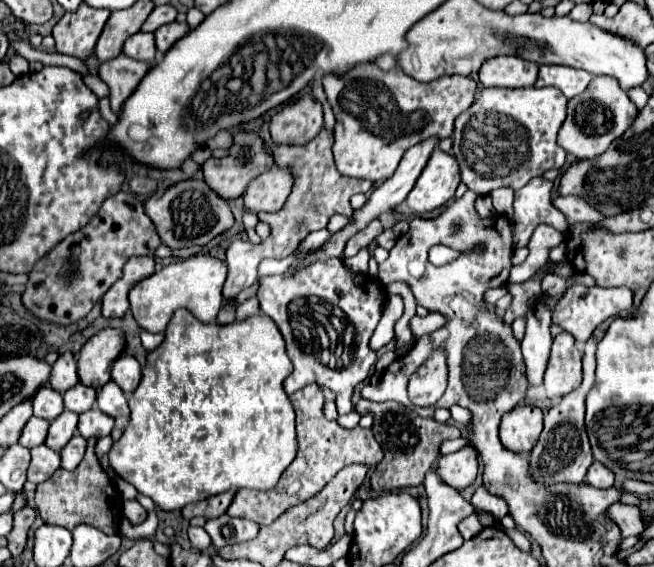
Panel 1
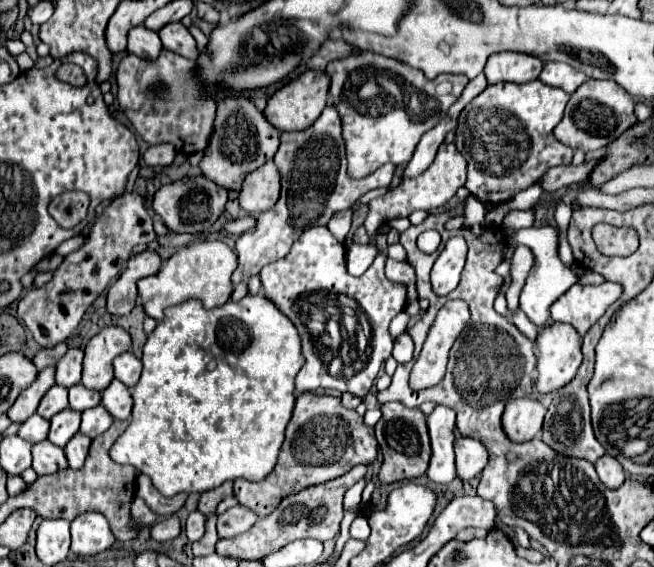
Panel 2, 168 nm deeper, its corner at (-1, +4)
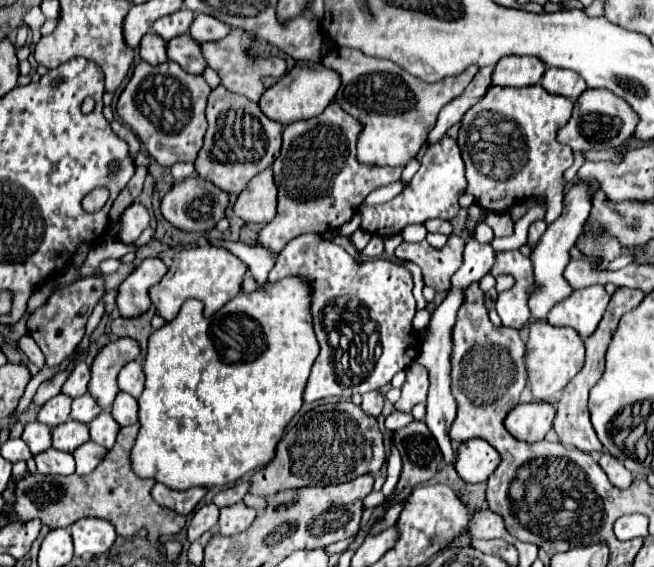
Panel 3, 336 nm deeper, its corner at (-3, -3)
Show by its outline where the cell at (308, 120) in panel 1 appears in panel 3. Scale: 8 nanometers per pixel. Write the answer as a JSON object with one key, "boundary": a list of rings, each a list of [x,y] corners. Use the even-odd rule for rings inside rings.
{"boundary":[[[297,62],[297,66],[291,72],[287,72],[277,84],[265,90],[259,106],[269,120],[279,122],[281,126],[289,126],[293,122],[319,116],[319,112],[323,112],[333,102],[339,86],[341,86],[339,74],[327,70],[323,64],[311,66],[311,62]]]}

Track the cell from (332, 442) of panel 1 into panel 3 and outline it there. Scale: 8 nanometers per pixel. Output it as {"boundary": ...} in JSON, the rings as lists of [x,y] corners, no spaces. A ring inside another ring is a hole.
{"boundary":[[[339,402],[323,404],[301,416],[301,420],[289,428],[277,446],[275,460],[251,476],[249,494],[269,498],[291,488],[341,484],[361,474],[377,474],[383,462],[385,446],[377,418],[363,414],[353,402],[343,402],[341,406]]]}

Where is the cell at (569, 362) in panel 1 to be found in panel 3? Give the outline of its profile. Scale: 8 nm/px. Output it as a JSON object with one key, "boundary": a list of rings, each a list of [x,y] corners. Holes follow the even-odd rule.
{"boundary":[[[533,322],[529,326],[527,370],[535,400],[551,400],[553,396],[557,396],[569,384],[569,380],[583,368],[583,362],[585,346],[581,336],[573,328],[557,328],[547,322]]]}

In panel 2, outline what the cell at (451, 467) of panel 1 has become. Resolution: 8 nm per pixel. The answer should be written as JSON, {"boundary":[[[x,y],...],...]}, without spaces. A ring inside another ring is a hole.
{"boundary":[[[459,437],[455,441],[455,455],[457,455],[457,477],[463,481],[477,477],[487,465],[489,457],[485,445],[473,437]]]}

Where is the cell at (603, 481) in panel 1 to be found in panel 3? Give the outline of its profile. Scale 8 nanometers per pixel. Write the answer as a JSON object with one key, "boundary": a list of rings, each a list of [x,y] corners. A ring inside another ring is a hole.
{"boundary":[[[603,452],[601,458],[599,458],[599,466],[603,468],[603,472],[607,474],[607,478],[609,478],[609,482],[611,482],[613,486],[617,486],[617,488],[621,488],[621,490],[625,490],[625,488],[631,486],[633,474],[627,472],[625,466],[623,466],[623,462],[619,462],[615,456]]]}

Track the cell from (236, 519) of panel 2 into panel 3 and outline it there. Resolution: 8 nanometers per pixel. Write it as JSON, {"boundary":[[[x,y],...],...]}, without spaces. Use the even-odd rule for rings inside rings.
{"boundary":[[[243,502],[235,506],[227,506],[221,510],[221,516],[219,516],[219,534],[221,536],[241,534],[253,524],[255,518],[257,518],[257,510],[247,508]]]}

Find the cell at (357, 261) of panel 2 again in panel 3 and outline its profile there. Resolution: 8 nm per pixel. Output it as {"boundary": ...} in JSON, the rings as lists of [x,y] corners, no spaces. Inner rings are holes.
{"boundary":[[[373,236],[373,238],[369,240],[369,244],[361,250],[361,254],[367,256],[367,258],[377,258],[377,256],[381,256],[381,254],[383,254],[383,238]]]}

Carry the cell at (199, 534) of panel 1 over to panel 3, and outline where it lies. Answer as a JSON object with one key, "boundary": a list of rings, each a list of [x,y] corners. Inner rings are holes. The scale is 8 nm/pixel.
{"boundary":[[[205,504],[201,506],[191,522],[189,522],[189,528],[187,528],[187,540],[189,542],[197,542],[201,538],[203,532],[207,530],[213,530],[217,526],[217,518],[219,518],[219,508],[215,504]]]}

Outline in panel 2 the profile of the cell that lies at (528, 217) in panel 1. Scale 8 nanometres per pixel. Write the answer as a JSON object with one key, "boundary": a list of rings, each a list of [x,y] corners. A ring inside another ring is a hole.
{"boundary":[[[591,159],[585,161],[581,165],[561,165],[561,167],[553,167],[545,173],[545,177],[539,181],[543,185],[543,189],[547,193],[553,193],[557,189],[565,189],[571,183],[577,183],[581,179],[589,179],[593,167],[597,167],[599,159]]]}

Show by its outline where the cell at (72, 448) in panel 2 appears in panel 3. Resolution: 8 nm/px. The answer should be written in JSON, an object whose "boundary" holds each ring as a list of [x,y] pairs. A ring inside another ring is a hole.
{"boundary":[[[91,440],[85,442],[83,446],[79,446],[79,448],[73,452],[75,462],[77,462],[77,474],[79,474],[79,476],[91,474],[91,472],[97,468],[97,464],[105,458],[105,454],[107,454],[107,448],[99,446],[99,444],[91,442]]]}

